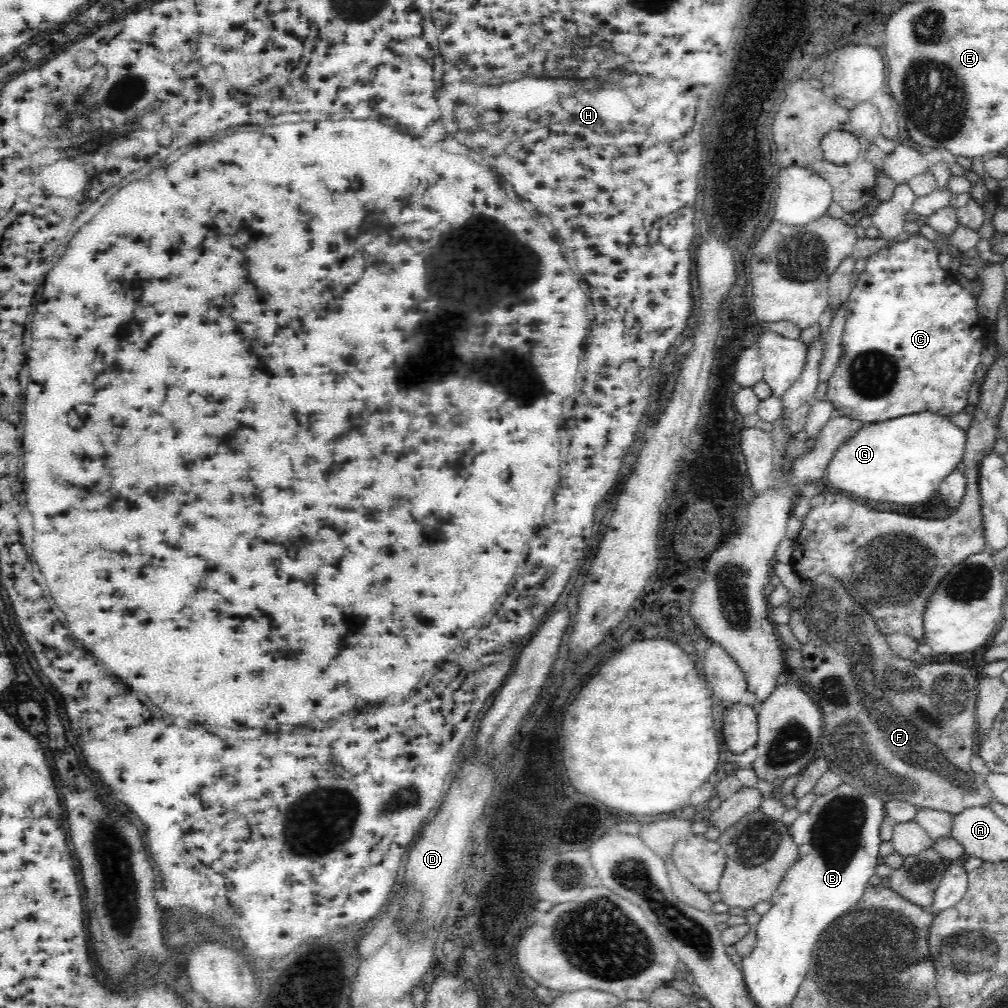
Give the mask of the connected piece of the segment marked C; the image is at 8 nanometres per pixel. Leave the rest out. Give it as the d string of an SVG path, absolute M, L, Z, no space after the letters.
M919 232L908 234L898 242L894 242L891 248L880 249L874 253L865 265L865 270L859 274L856 284L852 287L846 302L847 317L842 336L842 354L838 360L834 374L827 380L827 399L833 402L840 415L848 416L850 420L855 418L862 422L884 422L890 418L898 418L905 414L916 414L922 411L930 411L934 414L950 416L964 410L968 405L968 391L975 381L975 374L980 365L980 354L986 345L985 336L982 335L978 320L980 313L977 311L977 299L974 299L966 289L960 287L955 276L948 270L942 270L938 265L938 251L935 243L926 239Z

